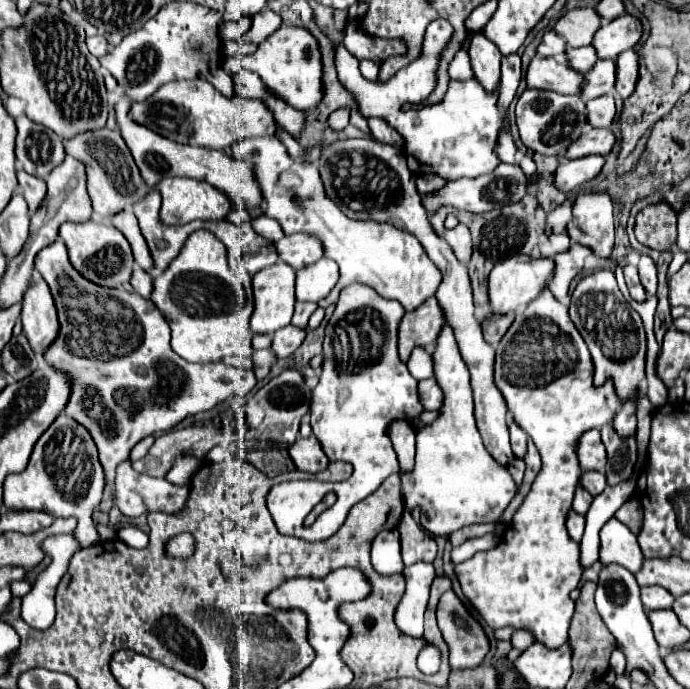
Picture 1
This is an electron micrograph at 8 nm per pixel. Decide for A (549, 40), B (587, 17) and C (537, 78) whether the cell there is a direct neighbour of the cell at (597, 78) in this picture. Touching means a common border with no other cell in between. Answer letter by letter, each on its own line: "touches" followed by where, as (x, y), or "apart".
A: apart
B: apart
C: touches (583, 84)

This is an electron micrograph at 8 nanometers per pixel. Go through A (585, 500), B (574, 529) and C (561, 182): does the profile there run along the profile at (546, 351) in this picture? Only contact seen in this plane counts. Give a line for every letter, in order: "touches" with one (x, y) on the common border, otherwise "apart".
A: touches (573, 494)
B: touches (567, 530)
C: apart

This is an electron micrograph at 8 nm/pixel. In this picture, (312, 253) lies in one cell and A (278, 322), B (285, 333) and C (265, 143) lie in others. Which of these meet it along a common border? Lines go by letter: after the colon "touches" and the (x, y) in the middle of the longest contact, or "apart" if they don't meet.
A: touches (287, 263)
B: apart
C: touches (310, 233)

